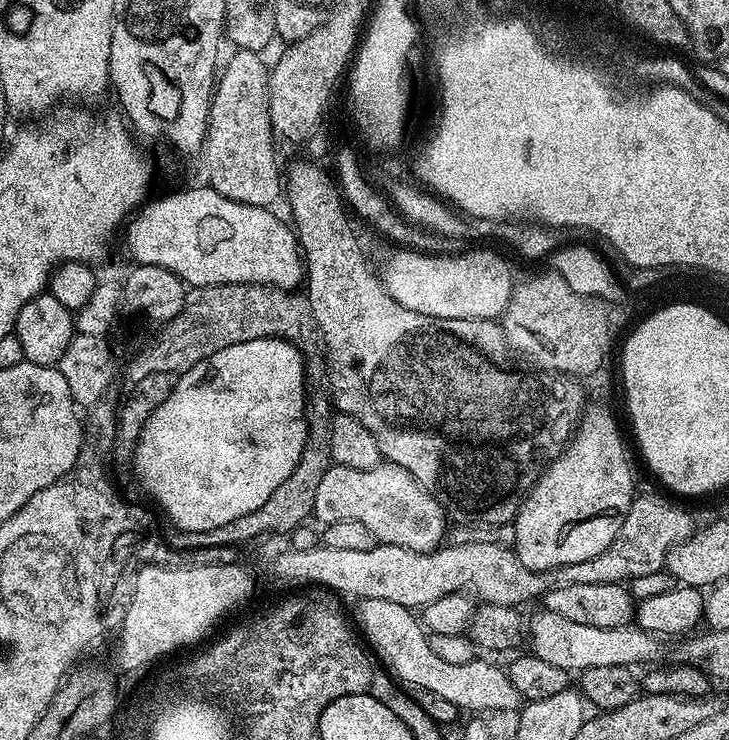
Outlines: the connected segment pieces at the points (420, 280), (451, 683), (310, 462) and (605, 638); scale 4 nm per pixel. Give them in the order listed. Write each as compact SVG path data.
M476 246L471 250L465 251L459 255L442 255L432 256L430 253L422 253L412 251L409 248L397 247L394 252L390 253L384 260L384 265L379 265L378 275L384 282L384 289L390 294L390 298L394 298L394 302L398 302L402 306L406 306L406 310L414 310L418 314L426 314L427 316L433 316L434 318L454 318L455 320L496 320L503 316L504 311L507 308L507 304L510 302L512 290L514 287L514 279L512 280L512 272L508 269L508 264L499 256L496 252L487 252L484 248L478 248L482 246Z
M386 598L360 600L358 606L360 609L356 612L355 623L371 655L377 661L380 659L385 664L381 665L401 685L413 684L416 688L425 688L426 691L433 692L438 699L445 700L456 708L476 712L472 714L508 712L511 708L516 710L521 707L522 697L518 694L518 690L514 690L514 682L510 682L507 671L503 667L498 668L483 658L461 664L438 658L438 654L430 650L429 633L413 609L398 606L398 602L386 602Z
M313 399L309 403L309 442L304 448L304 453L294 470L294 474L290 474L290 478L286 482L282 482L282 486L278 486L278 490L274 490L274 494L270 494L268 501L261 506L264 512L254 510L256 516L252 516L252 520L238 518L226 526L218 526L218 530L206 530L205 532L173 531L173 536L170 536L170 544L177 550L226 547L228 545L241 546L240 544L254 539L255 536L264 538L269 534L291 534L297 527L303 525L308 520L307 516L313 515L312 507L314 506L314 494L318 494L318 482L322 482L322 474L326 474L326 470L332 465L330 432L336 412L333 407L330 407L329 401L324 400Z
M543 610L530 620L531 651L542 662L550 662L550 666L558 666L570 674L579 674L594 666L622 666L632 668L636 664L652 666L663 654L661 637L642 630L635 623L622 626L590 626L582 622L570 622L570 618L562 618L562 614L554 614Z

